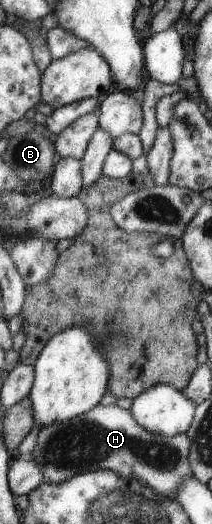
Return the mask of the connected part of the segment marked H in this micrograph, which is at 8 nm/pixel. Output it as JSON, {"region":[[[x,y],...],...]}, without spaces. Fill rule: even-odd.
{"region":[[[98,404],[92,407],[87,413],[76,415],[73,419],[66,421],[54,421],[50,425],[44,425],[38,429],[36,446],[28,456],[40,467],[42,481],[46,483],[60,483],[83,472],[95,471],[98,469],[110,469],[116,471],[120,477],[126,479],[138,479],[144,485],[148,485],[154,493],[160,497],[168,497],[174,500],[177,497],[178,485],[182,479],[193,475],[189,466],[190,440],[185,433],[174,436],[162,436],[153,432],[145,431],[129,410],[120,409],[116,405],[104,406]]]}

